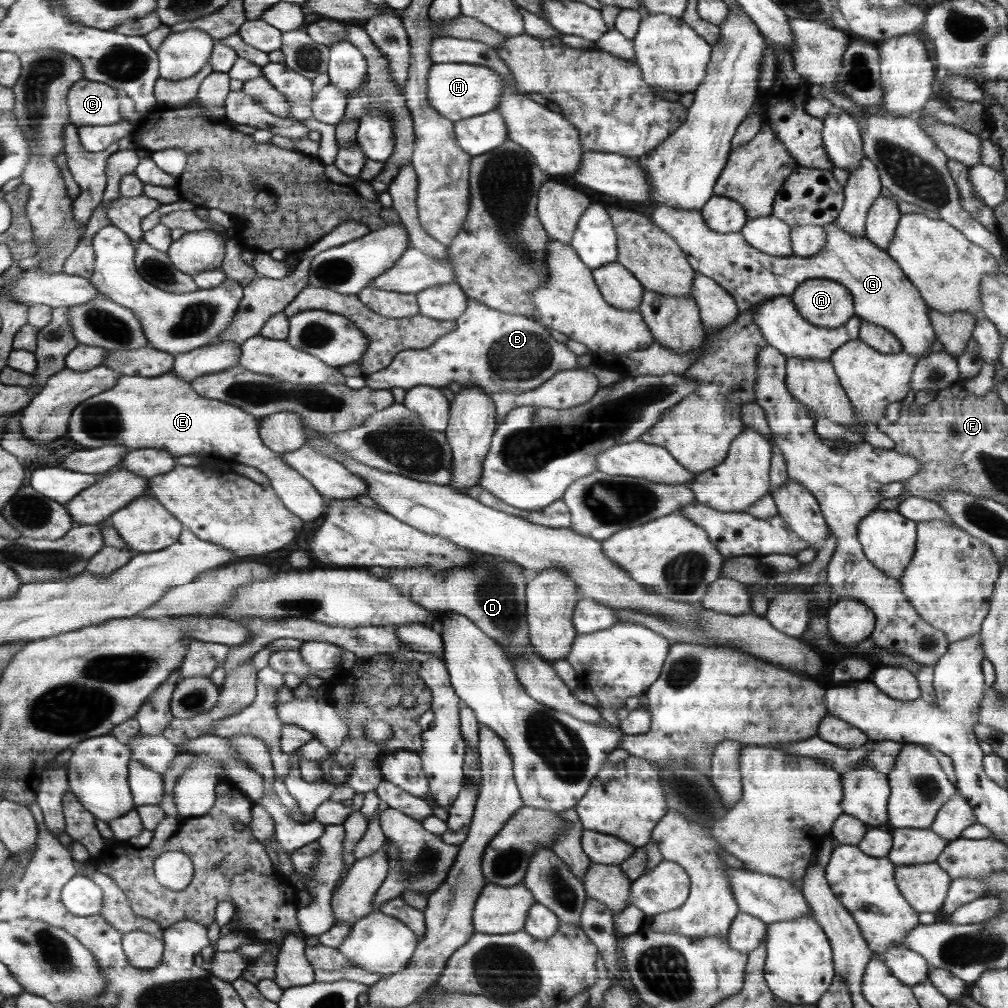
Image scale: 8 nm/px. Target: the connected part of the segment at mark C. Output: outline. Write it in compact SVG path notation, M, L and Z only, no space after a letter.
M86 78L77 82L69 94L71 122L79 127L113 125L125 120L118 89L108 83Z

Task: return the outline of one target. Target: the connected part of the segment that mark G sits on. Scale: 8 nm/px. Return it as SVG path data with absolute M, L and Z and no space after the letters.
M658 205L656 208L652 209L652 212L654 212L654 214L650 214L649 212L651 220L661 229L664 229L667 233L669 233L671 237L674 237L674 240L680 245L682 252L687 254L689 264L693 266L693 269L696 270L697 273L701 273L702 275L708 276L708 278L712 278L712 280L714 280L718 285L721 285L722 288L724 288L728 294L730 294L730 296L734 297L736 300L736 305L738 305L738 311L740 311L740 313L772 297L790 297L790 295L796 291L796 288L800 284L806 282L806 280L814 278L829 279L842 284L842 286L844 286L850 292L850 294L852 294L856 317L867 320L866 322L870 322L870 324L876 324L876 326L886 328L890 334L894 334L894 336L898 338L898 341L900 344L902 344L904 351L910 353L912 356L918 357L920 360L922 360L925 356L928 356L930 353L934 353L928 351L928 349L930 349L932 344L936 342L937 334L934 333L933 323L929 319L930 308L925 304L924 298L921 297L920 290L918 290L913 282L905 276L905 272L902 272L901 266L893 260L893 257L891 257L889 253L886 252L886 250L878 248L878 245L875 245L865 234L862 236L853 236L852 233L842 231L842 228L840 228L835 222L831 222L823 226L823 229L825 230L825 243L816 254L813 254L809 257L801 257L796 255L772 256L771 254L766 254L765 252L762 252L761 250L758 250L757 248L754 248L752 245L748 244L742 234L740 234L740 231L733 233L719 233L710 230L710 227L706 226L705 222L703 221L703 216L698 211L677 209L668 205Z

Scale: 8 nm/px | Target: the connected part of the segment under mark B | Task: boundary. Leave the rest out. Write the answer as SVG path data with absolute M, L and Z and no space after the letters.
M468 299L468 310L455 319L456 329L428 349L409 349L400 352L382 372L365 377L366 387L378 389L403 388L421 385L448 386L452 381L463 387L479 387L492 395L498 392L520 394L534 390L553 378L557 372L573 368L586 369L599 378L600 387L620 383L622 373L600 364L578 366L578 355L550 336L548 329L532 317L499 312L497 309Z

